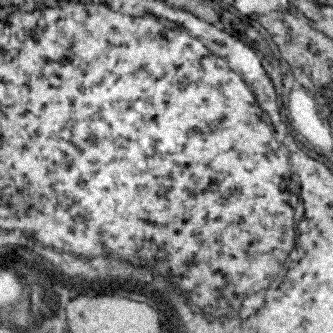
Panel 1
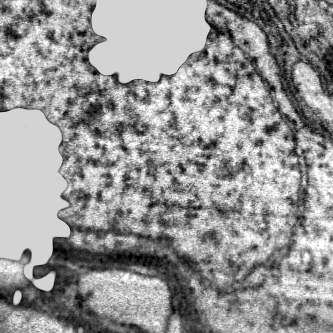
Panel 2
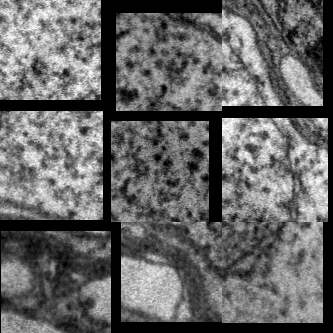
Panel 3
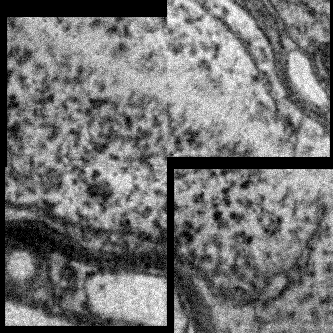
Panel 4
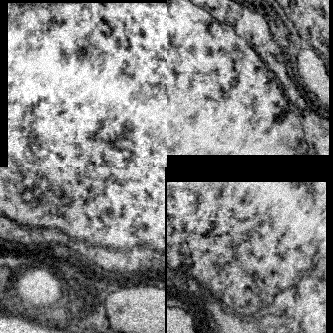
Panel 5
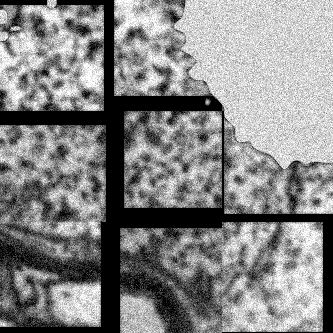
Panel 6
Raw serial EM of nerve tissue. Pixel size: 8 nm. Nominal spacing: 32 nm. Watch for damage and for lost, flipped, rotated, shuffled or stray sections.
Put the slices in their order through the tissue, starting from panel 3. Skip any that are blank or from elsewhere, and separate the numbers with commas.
3, 2, 5, 1, 4, 6

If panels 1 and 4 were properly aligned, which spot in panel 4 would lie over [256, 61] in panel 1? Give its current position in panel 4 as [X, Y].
[252, 21]

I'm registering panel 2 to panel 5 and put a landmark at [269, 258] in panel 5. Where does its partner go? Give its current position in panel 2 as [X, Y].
[248, 234]

